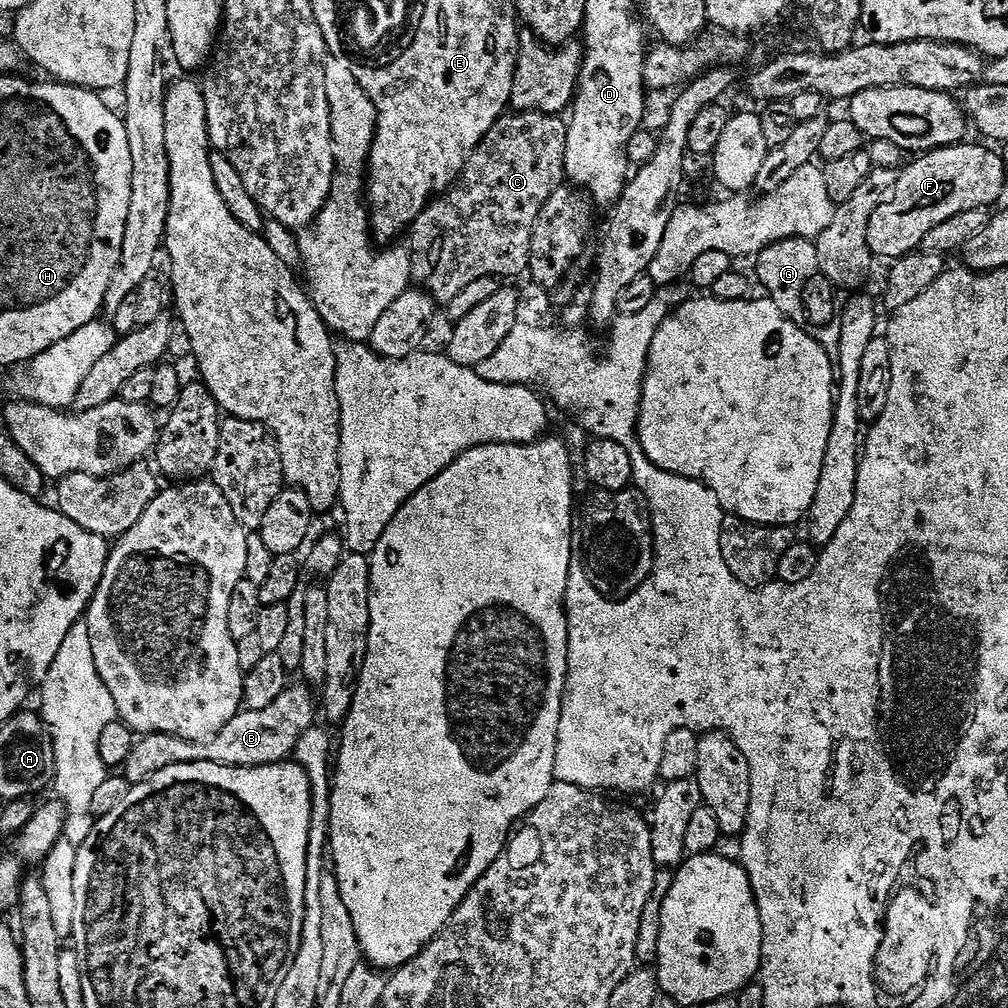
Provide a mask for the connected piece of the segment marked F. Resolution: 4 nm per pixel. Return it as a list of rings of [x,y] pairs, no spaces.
[[[968,143],[925,152],[897,175],[892,196],[870,218],[868,241],[873,257],[899,260],[917,251],[923,245],[924,235],[934,230],[934,226],[954,218],[954,214],[975,208],[991,209],[991,204],[1004,192],[1004,160],[998,153],[983,148],[988,147],[983,143]]]

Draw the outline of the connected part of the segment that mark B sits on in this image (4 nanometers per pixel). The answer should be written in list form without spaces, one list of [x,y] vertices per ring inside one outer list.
[[[293,683],[266,710],[241,710],[237,716],[210,740],[184,740],[181,736],[167,736],[161,732],[145,735],[132,745],[130,758],[122,766],[129,785],[141,784],[166,766],[190,762],[214,762],[231,768],[257,768],[263,764],[287,761],[295,753],[298,738],[316,723],[318,700],[312,697],[313,689],[303,683]]]

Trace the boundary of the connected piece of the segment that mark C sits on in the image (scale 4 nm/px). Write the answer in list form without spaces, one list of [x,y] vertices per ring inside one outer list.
[[[517,111],[501,116],[499,122],[484,135],[484,141],[468,157],[468,160],[464,163],[464,169],[456,178],[456,183],[447,192],[437,196],[431,204],[424,207],[422,214],[418,214],[418,218],[410,225],[410,231],[406,236],[406,244],[412,257],[412,279],[436,301],[437,305],[448,305],[461,290],[465,290],[466,286],[470,285],[470,282],[475,282],[478,278],[486,278],[487,276],[504,278],[504,276],[516,276],[519,272],[521,274],[527,273],[528,263],[530,262],[530,242],[534,234],[534,226],[538,222],[550,194],[554,194],[554,190],[558,190],[566,180],[564,159],[566,158],[567,137],[568,126],[560,116]]]

